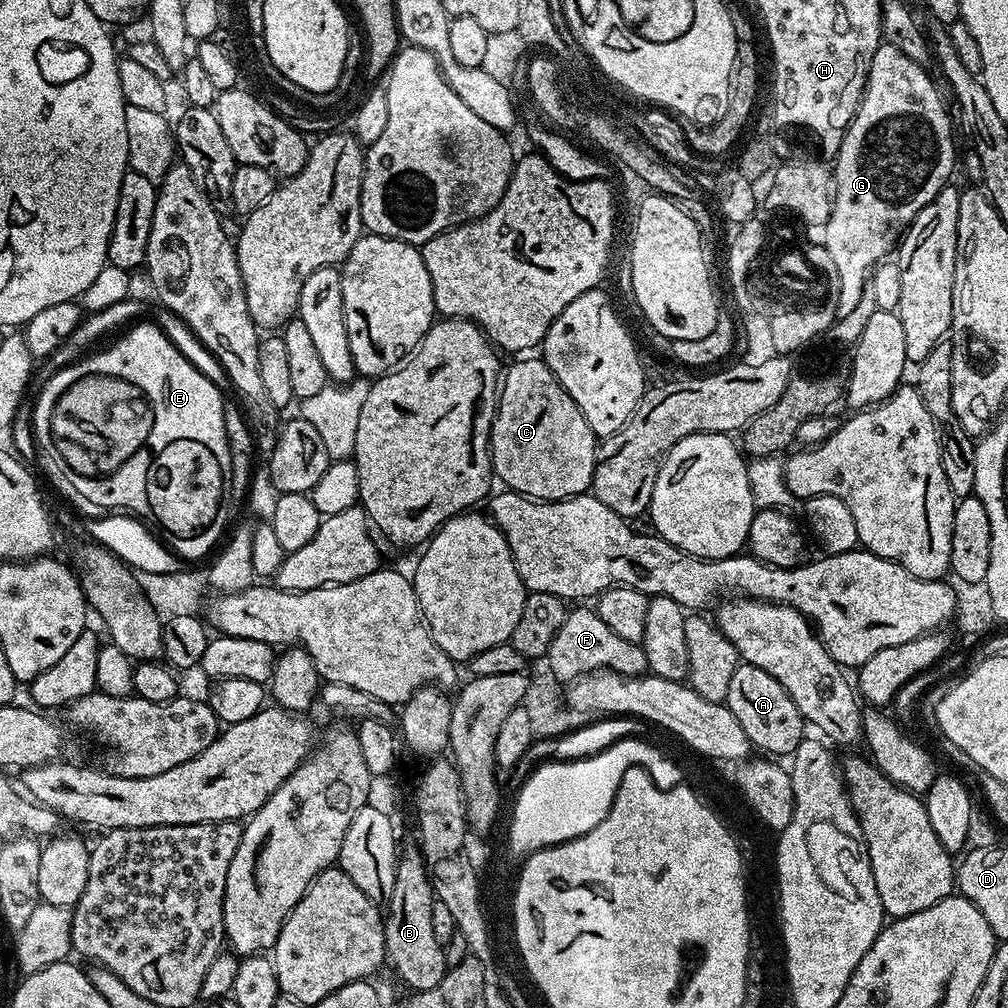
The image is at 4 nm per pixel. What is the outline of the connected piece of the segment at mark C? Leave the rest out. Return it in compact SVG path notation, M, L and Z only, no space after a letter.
M520 358L517 364L507 365L506 371L502 376L502 383L498 389L498 399L496 401L496 417L492 423L492 433L490 434L490 442L488 448L492 451L492 470L497 481L500 480L505 489L517 492L523 496L529 496L531 500L565 500L571 496L585 495L591 489L592 479L594 478L594 470L598 459L598 438L594 434L594 430L590 430L590 422L586 422L586 418L582 418L582 410L578 410L578 406L574 402L574 398L570 398L570 394L566 394L566 390L558 382L558 378L554 378L554 374L544 364L543 359L524 360L528 358Z

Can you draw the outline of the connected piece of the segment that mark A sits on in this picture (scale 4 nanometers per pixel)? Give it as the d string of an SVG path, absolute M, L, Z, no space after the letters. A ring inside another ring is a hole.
M742 662L736 667L734 678L730 678L726 703L730 714L738 718L738 726L746 730L746 738L772 748L776 757L791 757L798 745L806 739L806 721L798 706L794 706L794 698L786 694L778 678L766 674L766 670L758 670L758 666Z

